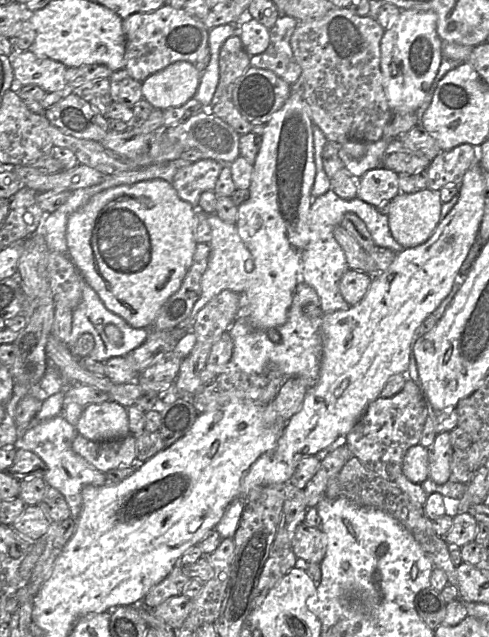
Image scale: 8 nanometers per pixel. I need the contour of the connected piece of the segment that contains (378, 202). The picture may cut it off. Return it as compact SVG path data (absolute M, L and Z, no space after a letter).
M383 167L367 171L357 184L357 198L376 208L392 201L400 193L398 174Z

